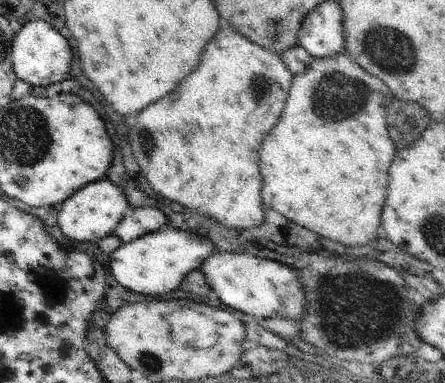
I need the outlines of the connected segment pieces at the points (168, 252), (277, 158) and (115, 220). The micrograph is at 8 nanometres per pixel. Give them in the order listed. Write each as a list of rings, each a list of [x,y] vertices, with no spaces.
[[[168,226],[119,246],[112,253],[110,272],[116,282],[128,290],[151,298],[162,296],[178,289],[190,272],[198,270],[213,255],[215,248],[214,242],[210,242],[200,232]]]
[[[346,52],[334,58],[314,58],[305,72],[293,76],[282,114],[264,138],[260,150],[264,204],[344,246],[364,246],[376,240],[387,197],[388,168],[397,152],[386,126],[387,108],[394,98],[380,78],[368,74]]]
[[[102,178],[91,182],[76,190],[70,198],[67,198],[57,207],[57,224],[61,233],[68,240],[76,242],[101,241],[105,236],[112,234],[122,219],[129,213],[126,195],[108,178]]]

